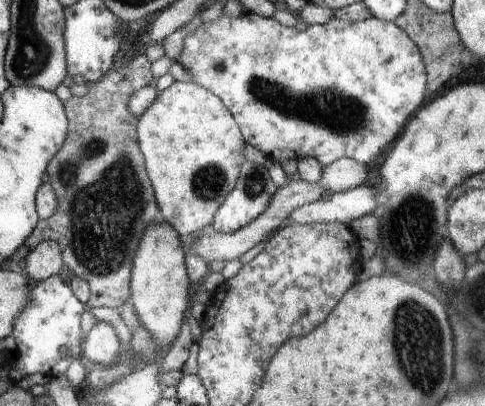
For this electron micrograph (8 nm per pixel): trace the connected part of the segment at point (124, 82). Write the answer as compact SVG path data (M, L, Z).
M145 54L134 56L126 63L110 70L99 82L90 84L89 92L84 97L73 95L64 102L69 119L69 134L62 150L56 154L56 158L52 158L46 175L48 184L56 192L58 210L49 220L41 220L24 246L33 251L42 242L58 242L60 250L63 250L64 264L75 276L86 280L91 287L89 305L109 307L116 312L121 312L124 306L135 308L131 282L140 242L150 224L156 226L164 222L144 154L140 151L136 134L139 119L128 108L128 102L131 102L136 92L154 82L152 66Z

